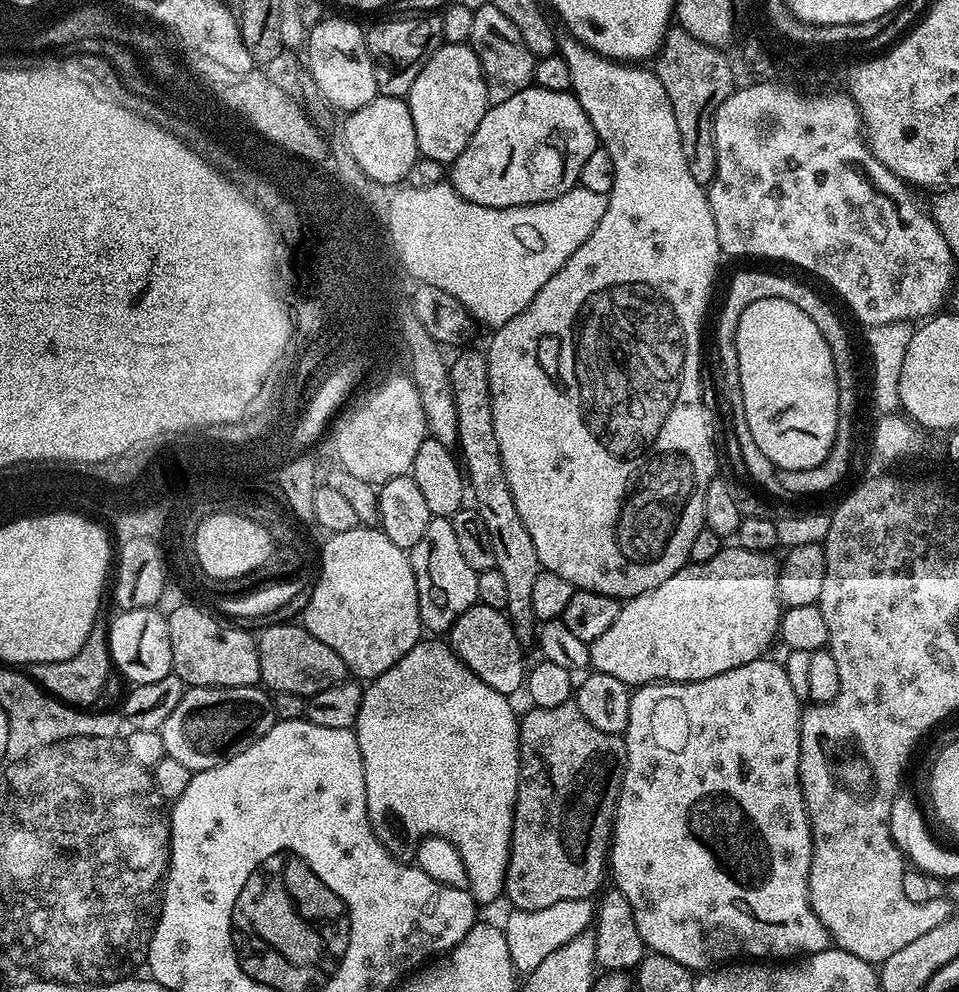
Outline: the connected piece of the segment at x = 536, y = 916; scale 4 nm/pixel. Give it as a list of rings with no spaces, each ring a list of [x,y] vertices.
[[[575,900],[574,902],[558,902],[554,906],[546,906],[546,910],[509,911],[509,916],[502,921],[506,946],[510,950],[513,969],[517,973],[527,974],[540,965],[554,950],[566,946],[578,934],[589,931],[594,924],[594,904],[592,900]]]

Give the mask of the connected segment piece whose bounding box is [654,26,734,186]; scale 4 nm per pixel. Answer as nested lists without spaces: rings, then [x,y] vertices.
[[[672,26],[654,57],[656,77],[666,90],[666,98],[670,98],[674,122],[678,122],[678,134],[682,138],[682,154],[686,158],[686,166],[690,166],[690,174],[694,174],[698,183],[705,186],[712,183],[716,173],[712,119],[718,106],[726,102],[728,87],[734,81],[728,74],[733,65],[724,55],[721,49],[694,38],[686,29]]]

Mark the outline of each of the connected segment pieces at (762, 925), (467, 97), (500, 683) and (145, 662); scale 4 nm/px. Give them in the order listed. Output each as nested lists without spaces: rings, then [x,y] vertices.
[[[761,658],[754,662],[746,662],[746,666],[738,666],[734,670],[726,670],[726,674],[714,674],[714,678],[706,678],[702,682],[689,684],[673,684],[661,682],[658,684],[642,684],[632,692],[630,702],[630,718],[624,731],[624,745],[626,746],[626,770],[620,797],[616,803],[616,819],[612,821],[612,838],[610,841],[610,880],[613,880],[615,891],[622,893],[626,902],[634,910],[634,922],[638,922],[638,934],[642,934],[645,949],[662,954],[666,958],[674,958],[674,962],[682,962],[682,966],[693,970],[708,970],[713,966],[723,965],[725,962],[735,961],[737,958],[800,958],[813,952],[824,952],[830,947],[830,937],[826,926],[814,914],[808,897],[808,879],[810,878],[810,862],[812,861],[812,827],[808,817],[808,807],[802,794],[800,785],[800,714],[802,702],[794,694],[793,687],[786,676],[783,664],[775,664],[771,658]]]
[[[444,44],[439,48],[422,66],[422,74],[414,78],[406,99],[410,118],[414,118],[420,156],[444,166],[451,166],[466,150],[474,130],[478,130],[478,122],[490,107],[480,60],[468,44]]]
[[[482,603],[473,604],[470,610],[466,610],[454,622],[450,629],[450,647],[456,653],[456,657],[470,669],[486,686],[498,690],[502,695],[511,697],[525,687],[526,663],[524,664],[525,649],[518,642],[514,634],[512,624],[504,612],[494,610]]]
[[[155,607],[129,608],[119,613],[116,621],[111,621],[108,630],[108,649],[112,651],[112,663],[117,673],[121,672],[133,685],[146,682],[158,682],[158,678],[166,678],[172,672],[172,651],[170,650],[170,630],[168,617]]]

